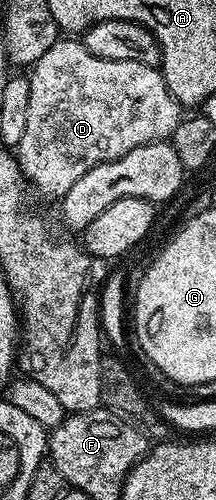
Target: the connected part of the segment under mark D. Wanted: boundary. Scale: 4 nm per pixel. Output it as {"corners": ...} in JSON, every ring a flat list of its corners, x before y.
{"corners":[[60,37,32,64,28,71,30,96,28,97,28,125,24,137,16,148,18,167,27,184,46,199,61,200,62,196,98,163,107,163,140,145,171,138,180,122,180,104,174,100,158,67,140,65,140,61,104,61,88,53,74,37]]}

